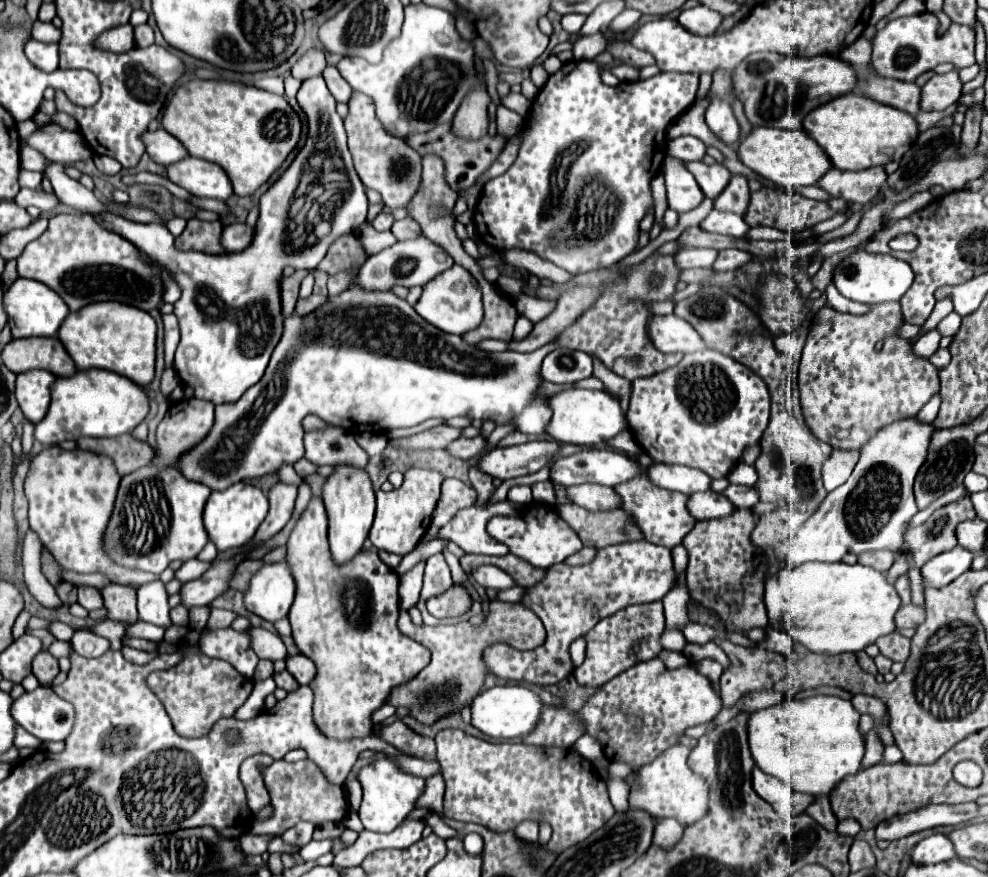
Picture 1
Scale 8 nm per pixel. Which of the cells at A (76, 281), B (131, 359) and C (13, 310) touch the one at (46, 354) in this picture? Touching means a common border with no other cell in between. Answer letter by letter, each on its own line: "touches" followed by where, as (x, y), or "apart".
A: apart
B: touches (67, 352)
C: touches (36, 336)

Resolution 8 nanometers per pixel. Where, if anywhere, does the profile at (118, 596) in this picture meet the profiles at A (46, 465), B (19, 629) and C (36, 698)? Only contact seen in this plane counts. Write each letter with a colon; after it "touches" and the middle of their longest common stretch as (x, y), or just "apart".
A: touches (124, 584)
B: apart
C: apart

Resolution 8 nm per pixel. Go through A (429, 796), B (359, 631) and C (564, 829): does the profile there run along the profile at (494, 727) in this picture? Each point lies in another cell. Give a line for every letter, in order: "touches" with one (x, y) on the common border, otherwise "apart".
A: apart
B: apart
C: touches (507, 741)

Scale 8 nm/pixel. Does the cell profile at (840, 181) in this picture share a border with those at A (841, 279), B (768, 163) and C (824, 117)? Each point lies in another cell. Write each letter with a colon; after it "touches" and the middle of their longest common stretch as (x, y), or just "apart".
A: apart
B: touches (825, 174)
C: touches (858, 170)

